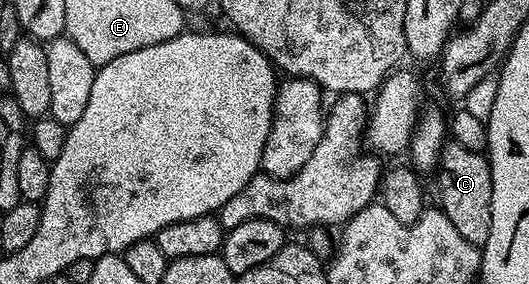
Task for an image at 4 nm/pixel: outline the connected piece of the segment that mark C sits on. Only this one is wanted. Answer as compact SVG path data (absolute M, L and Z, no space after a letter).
M454 141L443 144L443 151L439 155L439 203L438 206L453 221L457 233L465 237L477 248L489 241L489 233L493 225L491 202L493 201L493 177L488 156L482 151L465 149L465 145Z

